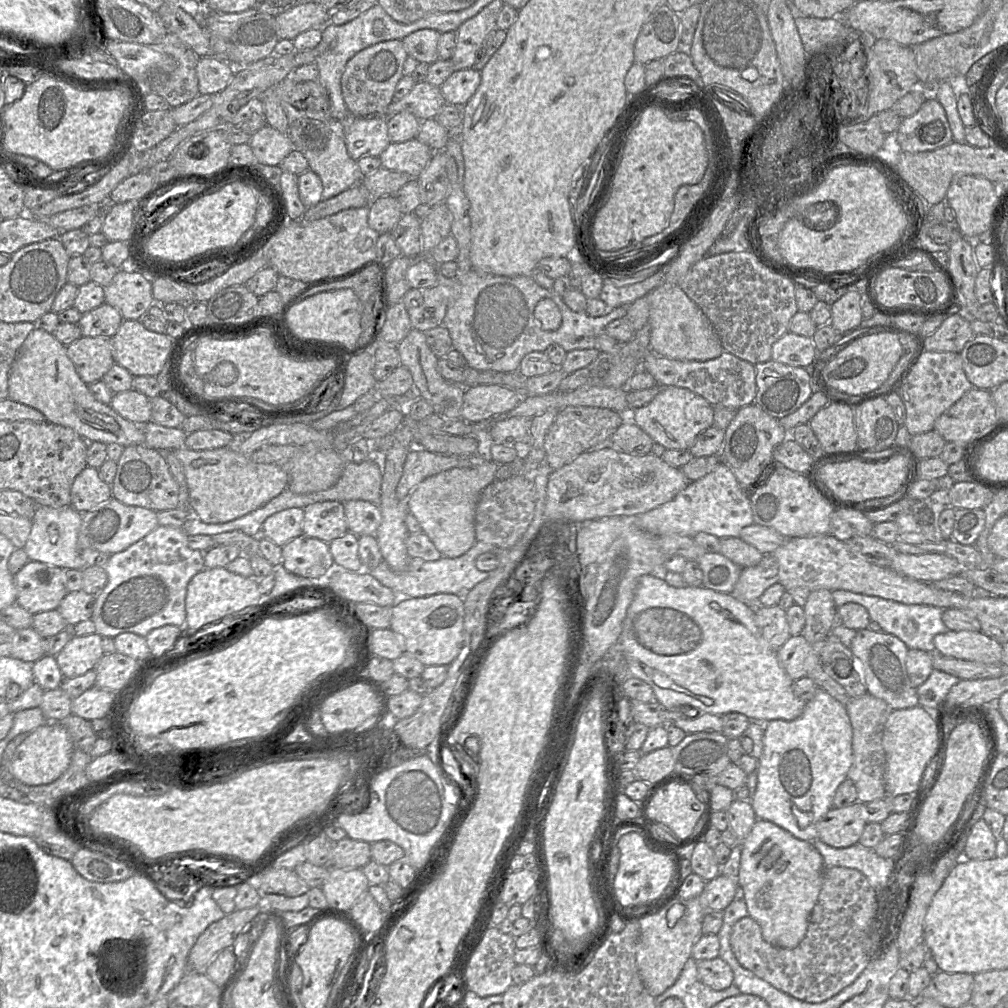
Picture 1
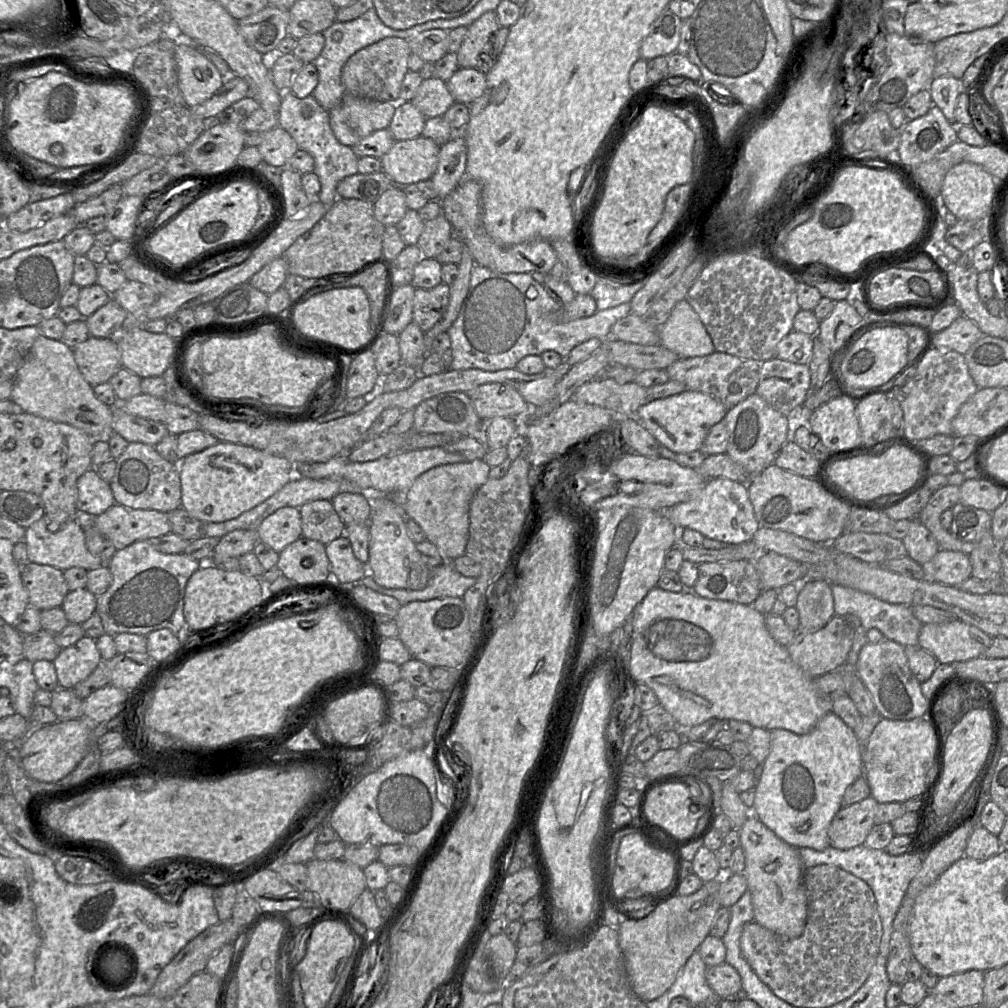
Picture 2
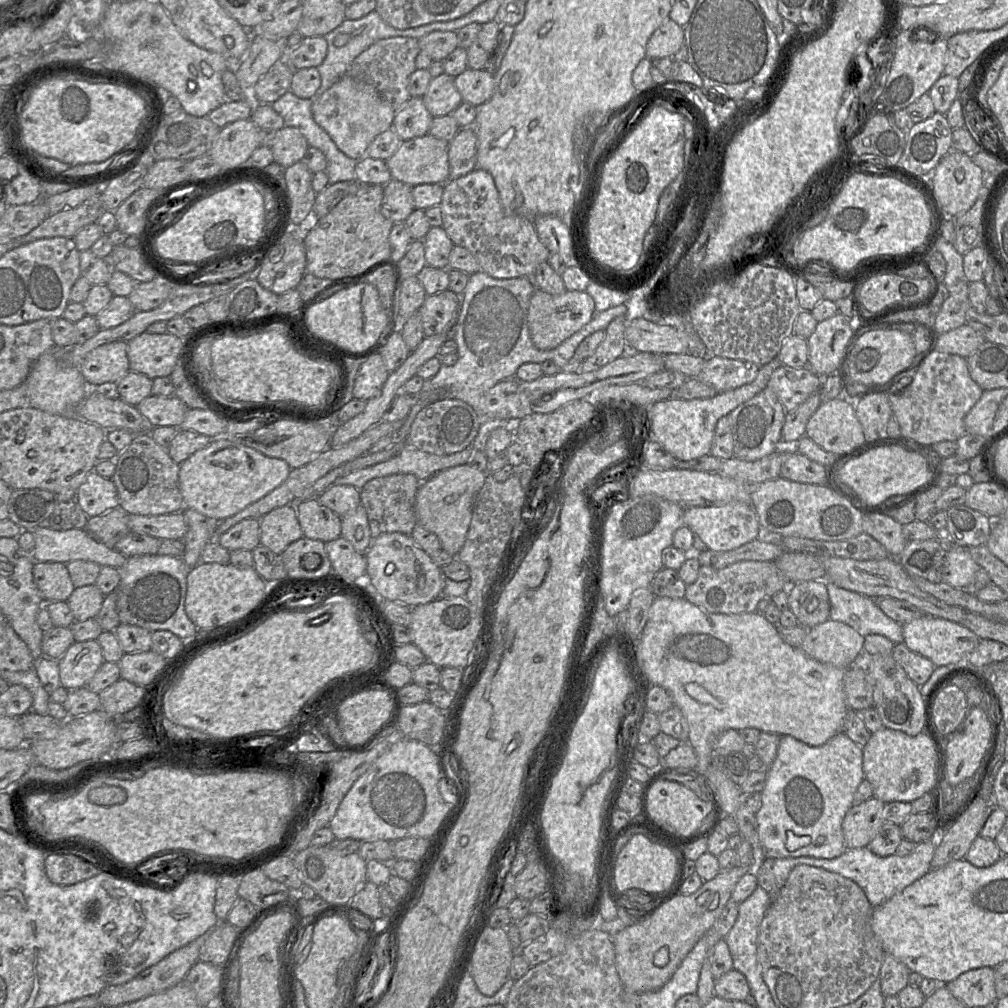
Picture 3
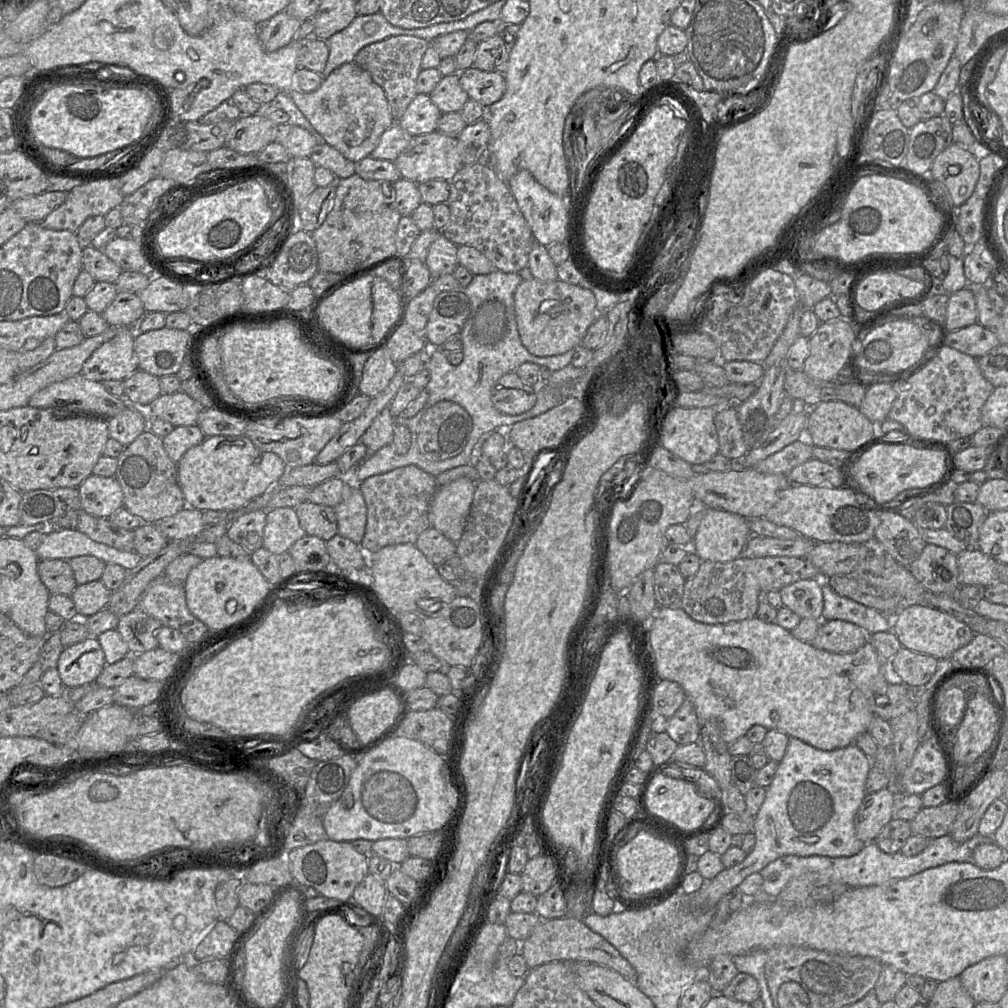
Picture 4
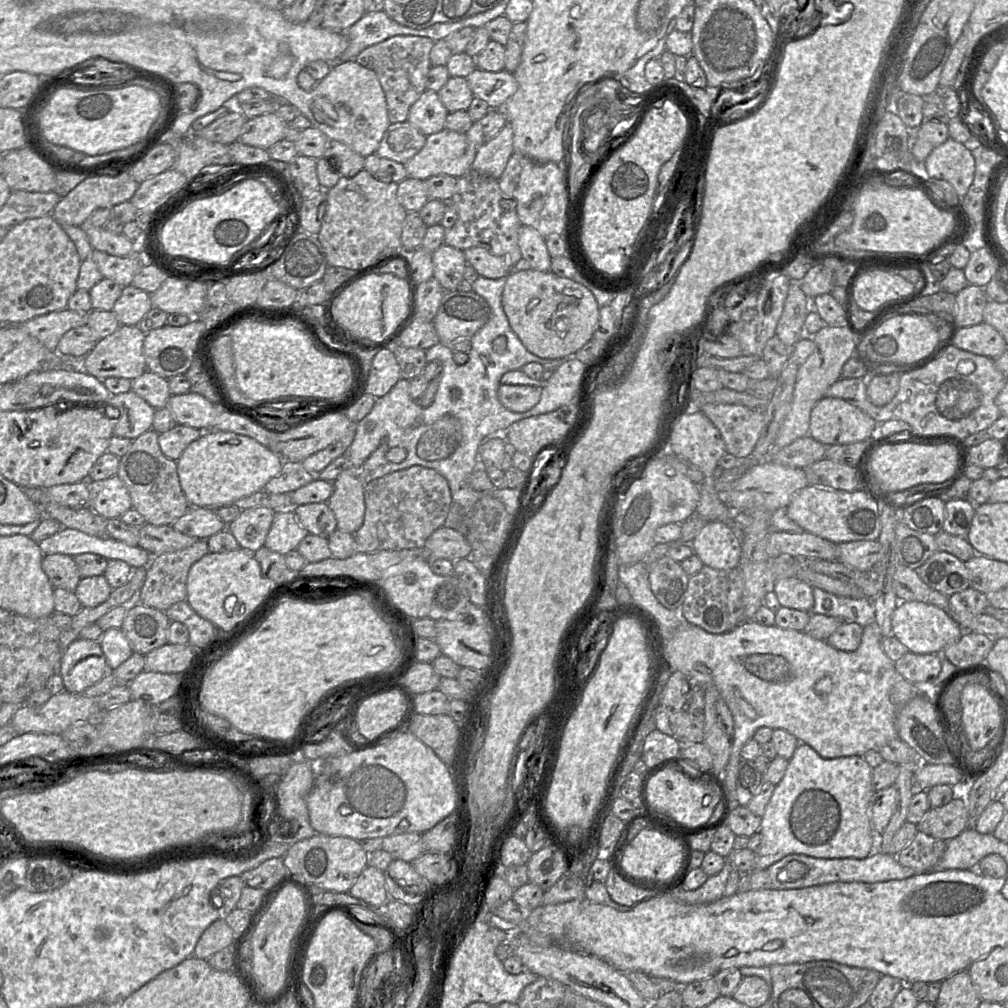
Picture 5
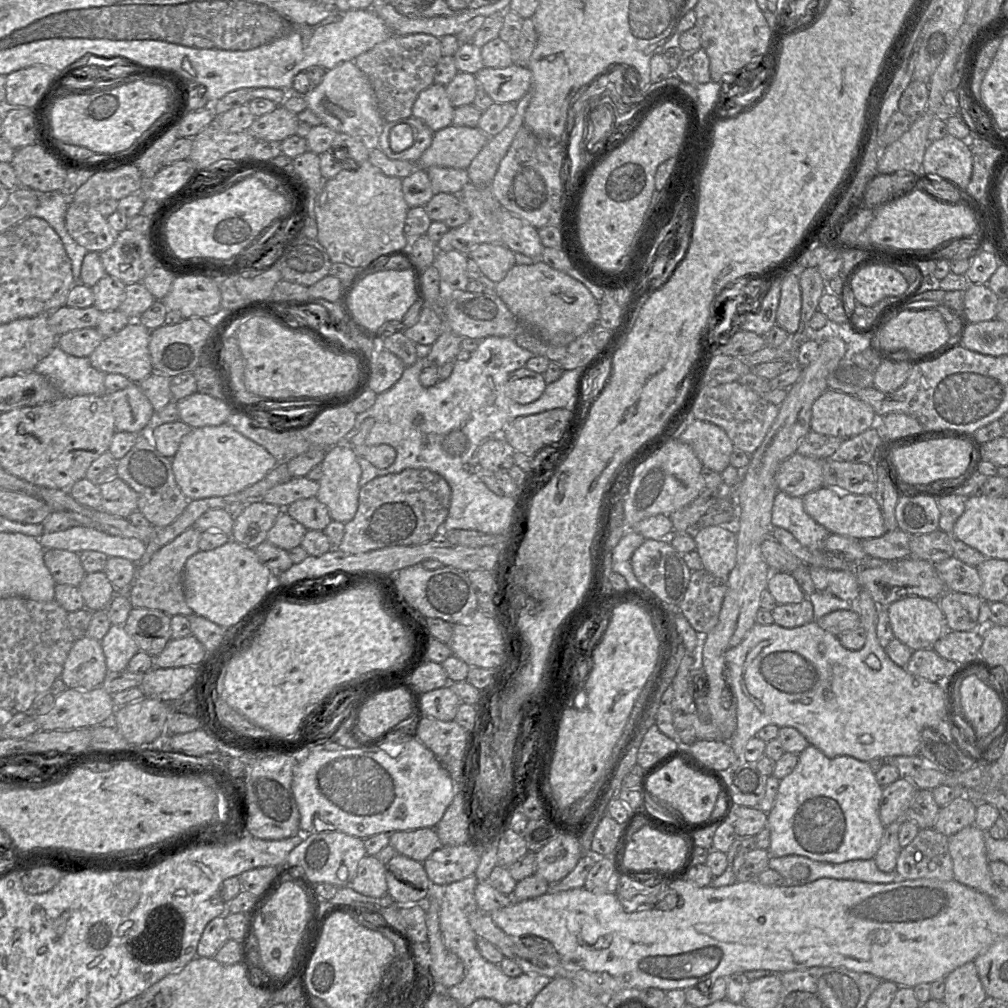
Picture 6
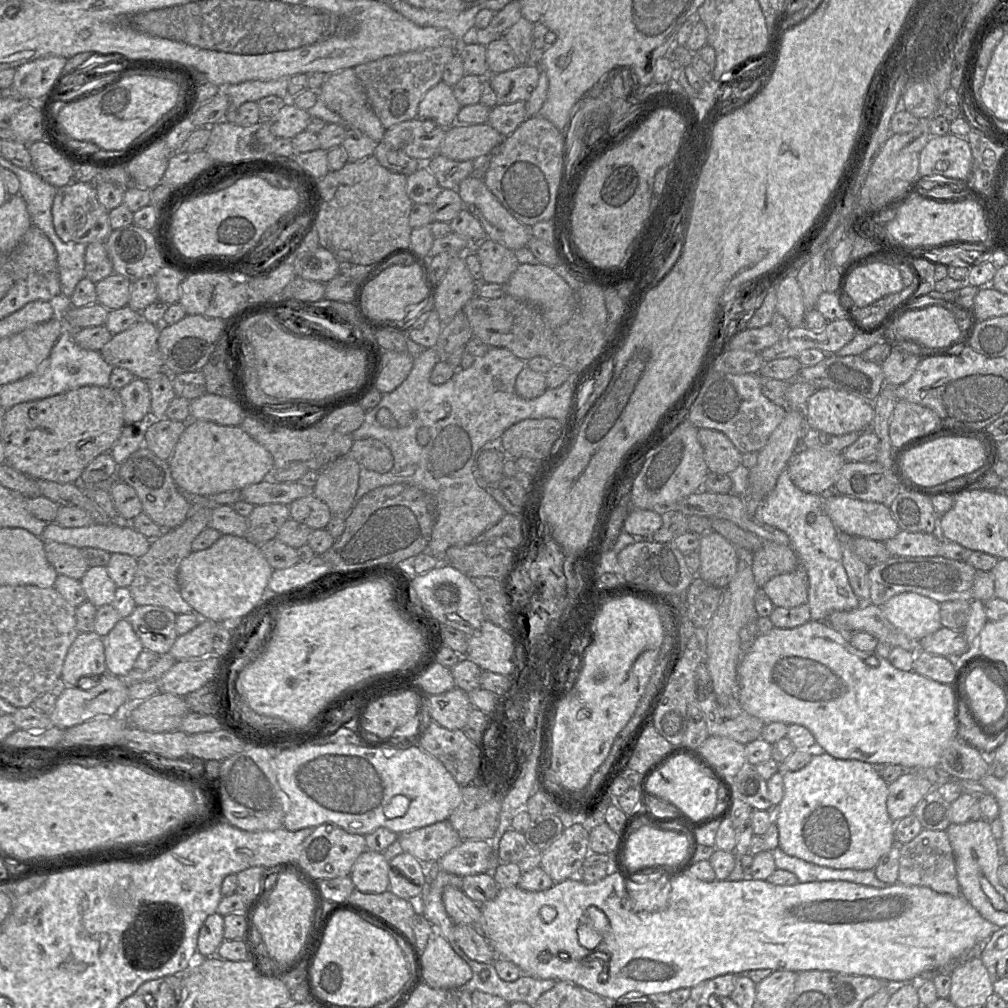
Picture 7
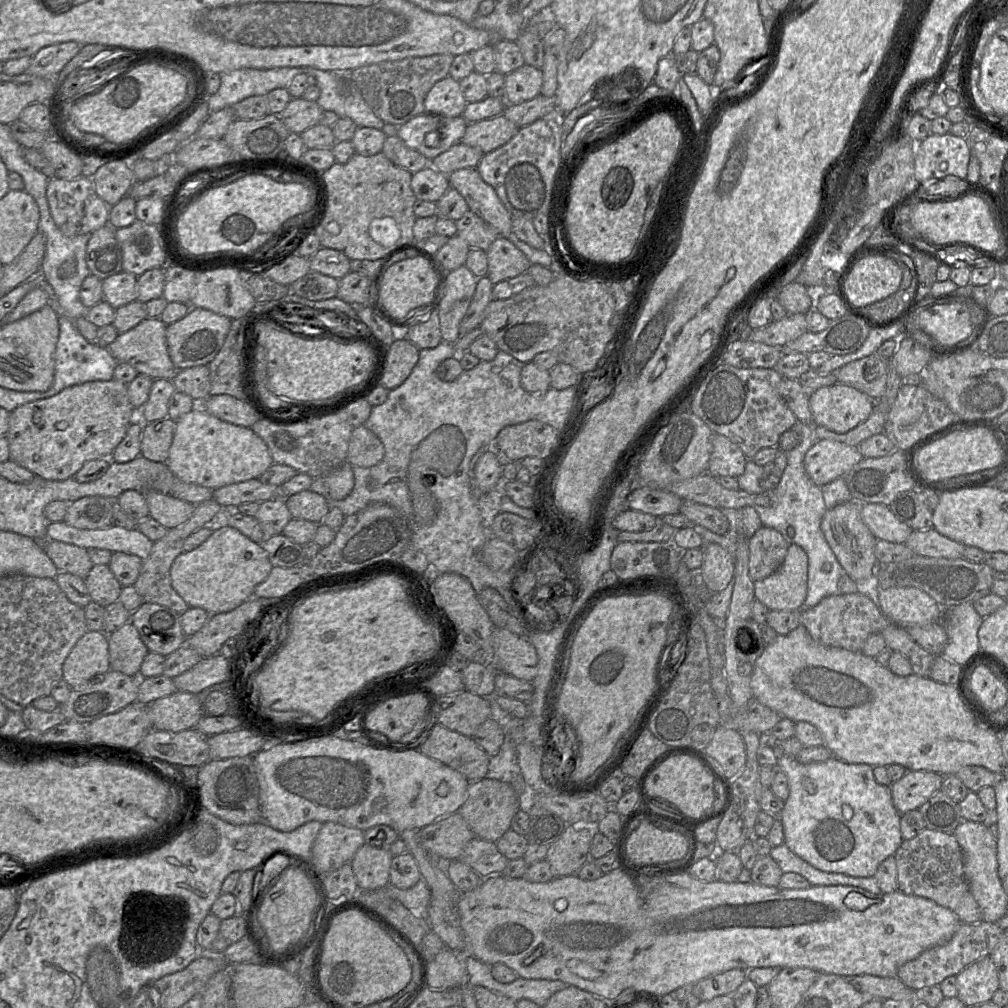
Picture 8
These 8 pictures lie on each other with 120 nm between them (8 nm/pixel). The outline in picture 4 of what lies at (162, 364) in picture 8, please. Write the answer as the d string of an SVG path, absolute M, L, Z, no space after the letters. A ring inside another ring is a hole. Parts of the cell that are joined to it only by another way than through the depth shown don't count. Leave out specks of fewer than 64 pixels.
M120 328L83 363L81 375L89 380L125 380L138 369L134 328Z

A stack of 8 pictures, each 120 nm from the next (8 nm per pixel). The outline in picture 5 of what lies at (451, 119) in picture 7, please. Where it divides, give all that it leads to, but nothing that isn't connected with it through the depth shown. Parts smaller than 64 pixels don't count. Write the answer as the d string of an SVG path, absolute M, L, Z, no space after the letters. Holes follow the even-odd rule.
M424 91L410 107L408 121L416 126L425 136L446 129L445 122L449 114L438 93Z

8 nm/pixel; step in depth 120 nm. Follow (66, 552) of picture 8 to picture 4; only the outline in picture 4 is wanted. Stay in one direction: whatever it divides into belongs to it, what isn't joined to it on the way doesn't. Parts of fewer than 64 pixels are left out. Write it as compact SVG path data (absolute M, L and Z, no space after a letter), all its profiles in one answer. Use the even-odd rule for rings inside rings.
M39 560L37 570L41 581L48 589L50 595L63 594L71 596L77 583L67 560Z

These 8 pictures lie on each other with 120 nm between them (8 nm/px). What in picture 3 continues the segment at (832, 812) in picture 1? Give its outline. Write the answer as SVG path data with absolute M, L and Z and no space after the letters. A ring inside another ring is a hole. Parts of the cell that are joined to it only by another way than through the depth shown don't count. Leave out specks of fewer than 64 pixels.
M872 797L848 810L842 822L847 849L868 847L885 822L884 807L884 802Z

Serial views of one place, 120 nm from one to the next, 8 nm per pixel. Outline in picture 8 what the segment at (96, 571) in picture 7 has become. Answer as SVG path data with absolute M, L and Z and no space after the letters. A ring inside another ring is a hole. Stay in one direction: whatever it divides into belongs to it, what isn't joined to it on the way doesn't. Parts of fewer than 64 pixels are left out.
M107 564L94 565L84 580L93 602L106 608L118 601L123 586Z

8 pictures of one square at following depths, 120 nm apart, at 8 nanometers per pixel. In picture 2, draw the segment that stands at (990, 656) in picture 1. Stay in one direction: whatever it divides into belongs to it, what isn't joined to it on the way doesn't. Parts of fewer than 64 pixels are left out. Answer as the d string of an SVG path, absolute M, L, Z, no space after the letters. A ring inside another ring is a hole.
M958 619L943 624L923 624L918 635L918 646L931 653L939 664L953 665L980 657L991 643L991 636Z

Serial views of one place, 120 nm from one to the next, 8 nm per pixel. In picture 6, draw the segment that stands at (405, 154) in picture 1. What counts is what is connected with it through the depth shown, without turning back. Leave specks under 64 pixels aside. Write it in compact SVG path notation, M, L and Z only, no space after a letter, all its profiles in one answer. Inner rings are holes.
M451 124L434 132L432 143L420 157L417 167L467 169L489 138L478 127Z

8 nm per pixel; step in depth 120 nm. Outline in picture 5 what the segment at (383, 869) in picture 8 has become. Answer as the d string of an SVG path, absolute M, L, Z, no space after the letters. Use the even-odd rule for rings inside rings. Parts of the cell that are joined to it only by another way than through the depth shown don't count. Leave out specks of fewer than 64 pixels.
M369 864L355 880L349 893L374 907L384 907L390 898L383 871Z

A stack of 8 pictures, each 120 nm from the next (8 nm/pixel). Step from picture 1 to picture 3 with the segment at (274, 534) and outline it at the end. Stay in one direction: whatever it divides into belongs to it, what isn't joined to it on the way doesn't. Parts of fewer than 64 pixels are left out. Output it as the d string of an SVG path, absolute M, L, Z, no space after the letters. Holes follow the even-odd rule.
M295 504L277 507L259 519L260 544L280 555L292 542L303 537Z

